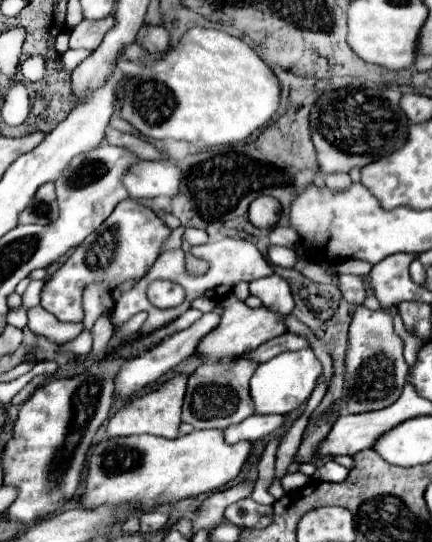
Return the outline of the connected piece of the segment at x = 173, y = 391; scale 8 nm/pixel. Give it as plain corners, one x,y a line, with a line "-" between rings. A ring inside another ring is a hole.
176,374
170,380
154,386
150,392
132,398
124,408
120,408
108,422
108,436
130,436
130,434
158,434
166,438
176,438
178,436
178,426
180,426
180,408
182,408
182,398
186,392
186,374

